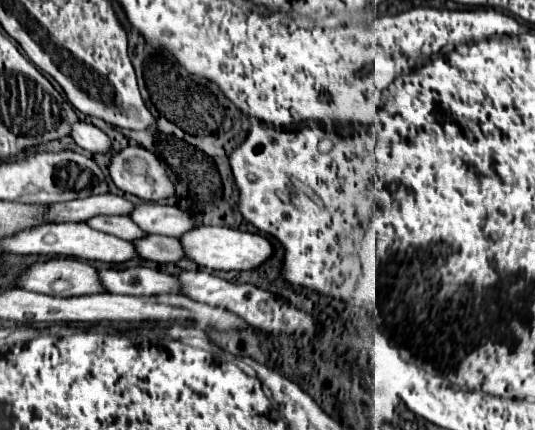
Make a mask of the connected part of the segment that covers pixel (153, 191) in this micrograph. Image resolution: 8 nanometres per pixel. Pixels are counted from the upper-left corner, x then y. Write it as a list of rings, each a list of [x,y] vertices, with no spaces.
[[[126,147],[112,157],[110,177],[118,189],[136,195],[142,201],[162,201],[174,197],[170,183],[158,157],[144,147]]]

